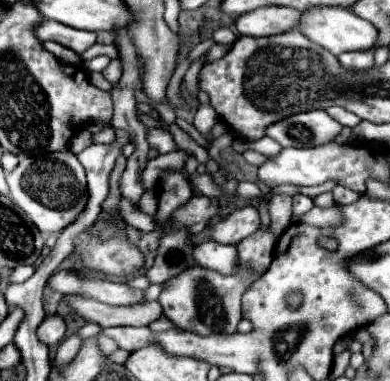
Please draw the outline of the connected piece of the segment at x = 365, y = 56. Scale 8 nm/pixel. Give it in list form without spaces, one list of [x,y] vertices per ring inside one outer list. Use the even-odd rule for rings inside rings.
[[[374,49],[340,53],[338,61],[342,63],[342,67],[348,67],[348,69],[368,69],[374,65]]]

